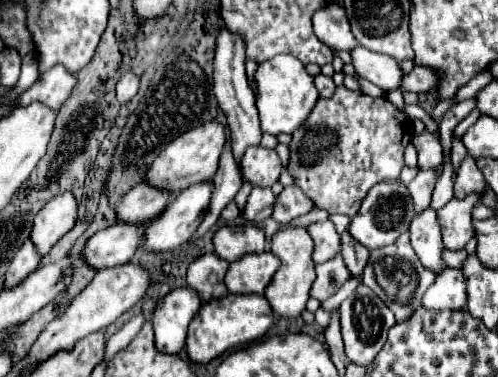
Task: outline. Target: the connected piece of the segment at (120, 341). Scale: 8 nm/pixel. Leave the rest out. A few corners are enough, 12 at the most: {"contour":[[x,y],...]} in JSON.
{"contour":[[145,314],[133,316],[107,340],[105,360],[111,360],[141,330]]}

